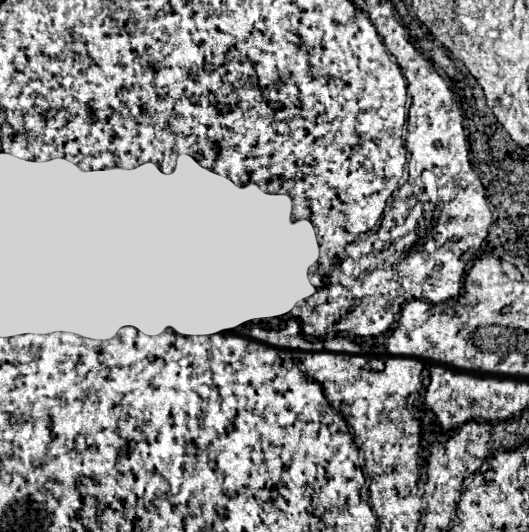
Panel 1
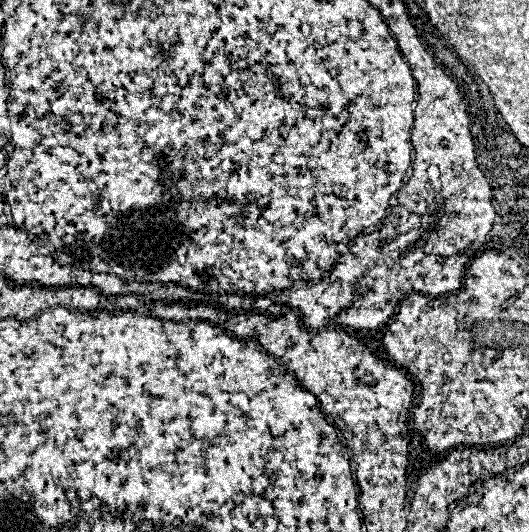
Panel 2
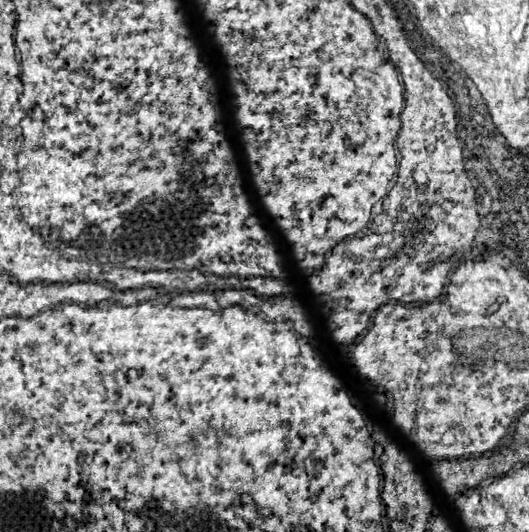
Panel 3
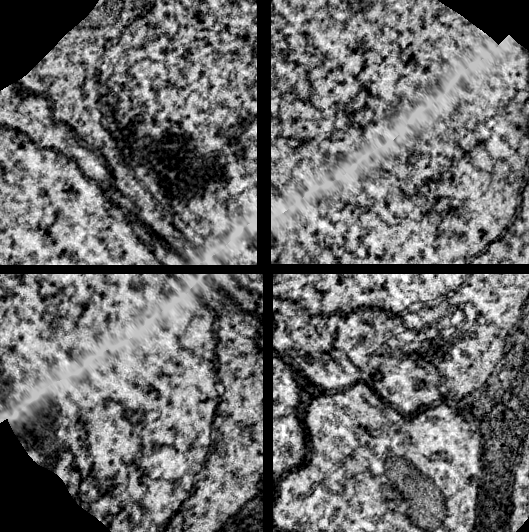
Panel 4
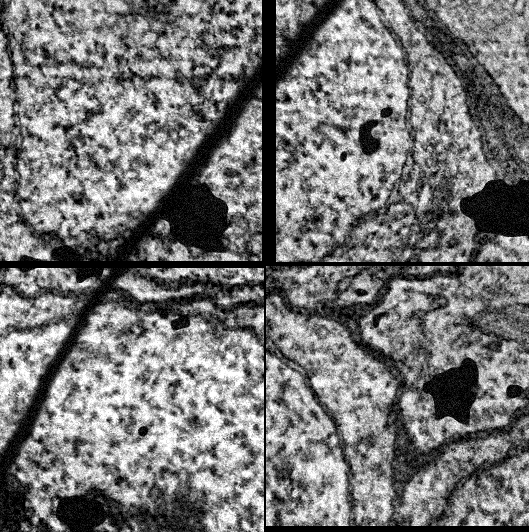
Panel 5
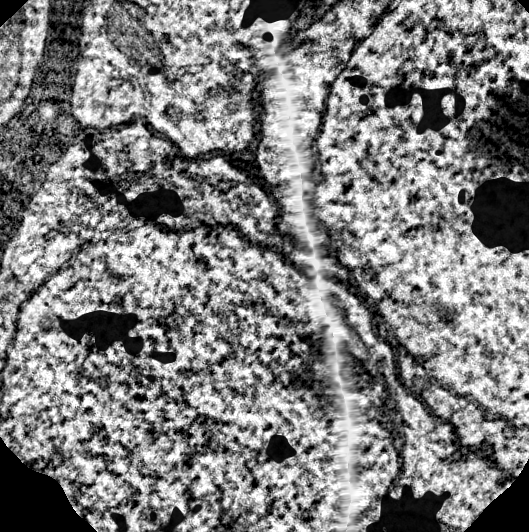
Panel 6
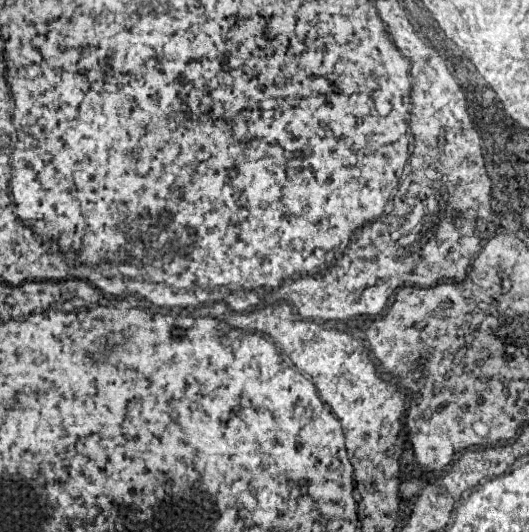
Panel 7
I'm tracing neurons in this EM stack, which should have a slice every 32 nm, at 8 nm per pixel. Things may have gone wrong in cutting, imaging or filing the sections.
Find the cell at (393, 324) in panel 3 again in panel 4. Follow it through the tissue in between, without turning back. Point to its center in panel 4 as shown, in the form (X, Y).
(412, 495)

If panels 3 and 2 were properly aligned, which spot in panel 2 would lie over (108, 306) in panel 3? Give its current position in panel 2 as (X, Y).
(97, 312)

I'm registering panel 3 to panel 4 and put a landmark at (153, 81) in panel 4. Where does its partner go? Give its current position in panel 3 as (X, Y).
(75, 189)

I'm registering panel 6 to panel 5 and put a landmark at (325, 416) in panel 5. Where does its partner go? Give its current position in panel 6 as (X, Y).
(333, 95)

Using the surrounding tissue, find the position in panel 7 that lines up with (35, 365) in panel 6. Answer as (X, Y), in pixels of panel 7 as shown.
(357, 36)

